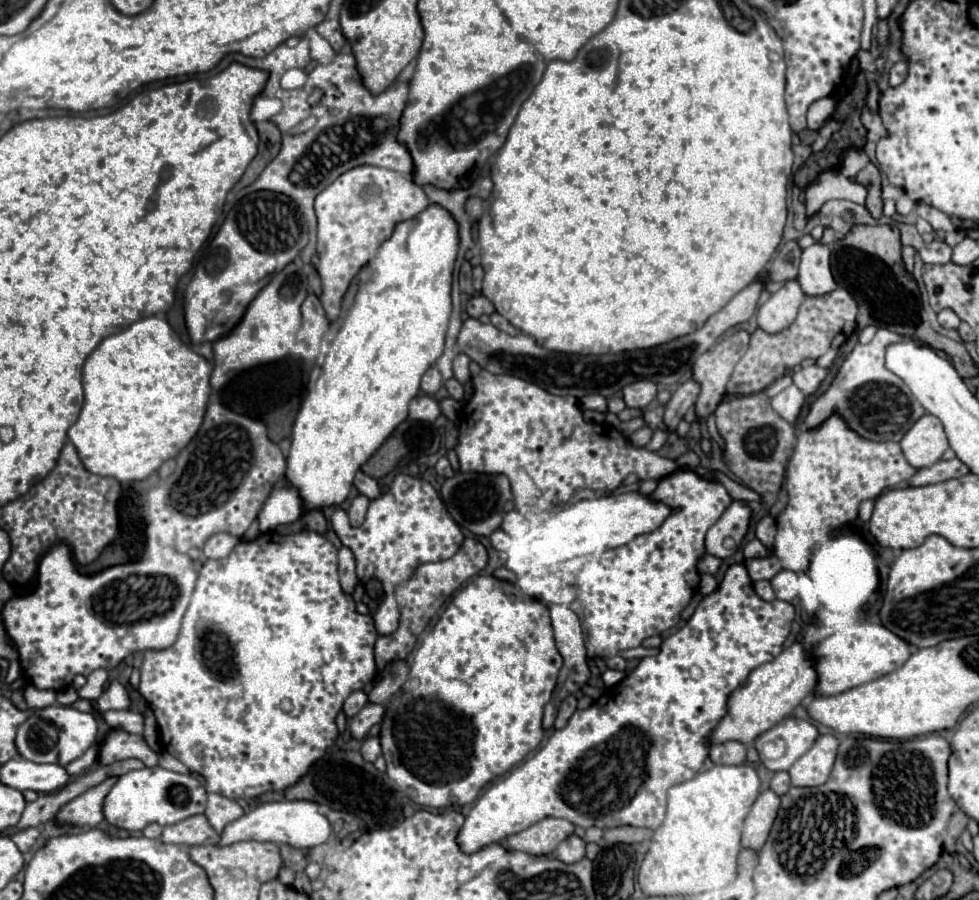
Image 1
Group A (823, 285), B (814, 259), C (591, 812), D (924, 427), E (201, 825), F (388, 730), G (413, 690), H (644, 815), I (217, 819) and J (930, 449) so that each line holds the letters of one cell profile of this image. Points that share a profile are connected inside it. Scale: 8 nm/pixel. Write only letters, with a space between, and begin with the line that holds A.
A B
C H
D J
E
F G
I

